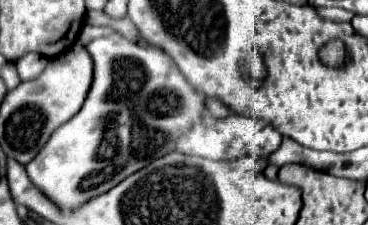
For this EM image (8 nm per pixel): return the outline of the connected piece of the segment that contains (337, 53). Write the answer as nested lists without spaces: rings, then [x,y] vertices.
[[[330,40],[328,44],[324,44],[320,48],[320,52],[318,52],[318,58],[320,58],[324,66],[330,64],[328,68],[343,66],[348,61],[348,55],[342,40]]]

